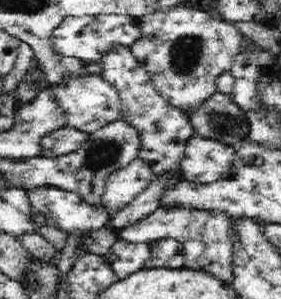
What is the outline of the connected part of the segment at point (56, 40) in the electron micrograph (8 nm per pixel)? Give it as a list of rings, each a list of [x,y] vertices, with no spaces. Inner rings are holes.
[[[91,16],[66,17],[55,30],[52,30],[48,44],[57,55],[74,57],[86,63],[99,61],[100,56],[108,50],[110,43],[123,42],[131,46],[141,38],[141,23],[137,17],[126,16]]]

